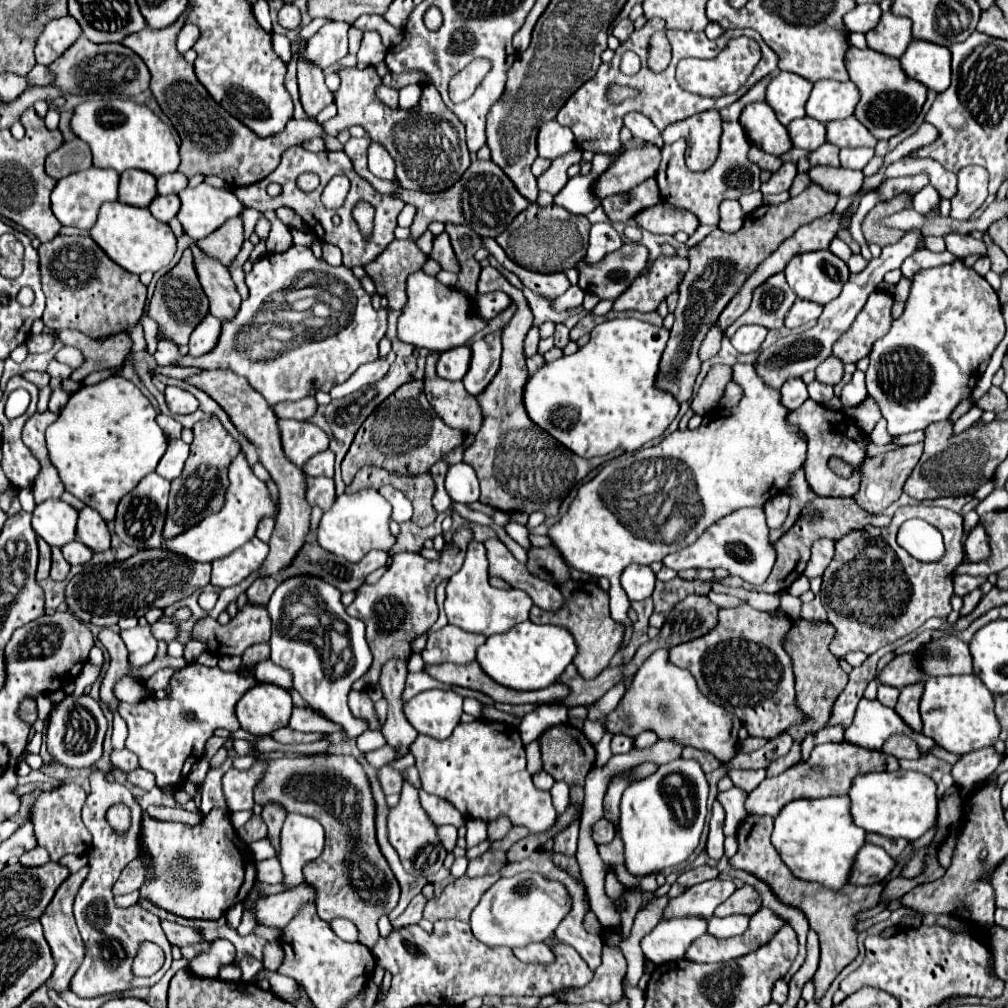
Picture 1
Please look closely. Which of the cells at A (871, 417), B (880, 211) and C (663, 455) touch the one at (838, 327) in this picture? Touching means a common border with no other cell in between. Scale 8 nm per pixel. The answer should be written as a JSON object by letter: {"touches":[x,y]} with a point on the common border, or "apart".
{"A":"apart","B":{"touches":[896,241]},"C":{"touches":[762,379]}}

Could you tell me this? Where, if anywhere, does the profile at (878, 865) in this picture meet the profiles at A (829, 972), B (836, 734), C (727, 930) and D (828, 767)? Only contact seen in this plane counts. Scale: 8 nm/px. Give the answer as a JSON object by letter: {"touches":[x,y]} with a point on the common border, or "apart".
{"A":{"touches":[867,884]},"B":"apart","C":"apart","D":"apart"}

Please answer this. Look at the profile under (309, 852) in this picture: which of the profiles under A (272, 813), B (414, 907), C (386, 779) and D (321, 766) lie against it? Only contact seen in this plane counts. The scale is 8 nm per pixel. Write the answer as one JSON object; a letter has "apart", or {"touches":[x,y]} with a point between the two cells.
{"A":{"touches":[279,833]},"B":"apart","C":"apart","D":{"touches":[323,844]}}

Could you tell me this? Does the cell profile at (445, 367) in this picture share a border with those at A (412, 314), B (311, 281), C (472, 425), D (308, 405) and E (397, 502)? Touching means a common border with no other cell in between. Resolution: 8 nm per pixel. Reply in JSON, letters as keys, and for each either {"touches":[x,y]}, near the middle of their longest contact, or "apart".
{"A":{"touches":[453,348]},"B":"apart","C":{"touches":[441,376]},"D":"apart","E":"apart"}

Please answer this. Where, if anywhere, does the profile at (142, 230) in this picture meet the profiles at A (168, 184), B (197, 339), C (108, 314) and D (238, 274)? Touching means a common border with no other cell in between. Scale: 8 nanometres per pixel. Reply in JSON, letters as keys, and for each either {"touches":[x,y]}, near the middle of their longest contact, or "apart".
{"A":"apart","B":"apart","C":{"touches":[110,257]},"D":"apart"}

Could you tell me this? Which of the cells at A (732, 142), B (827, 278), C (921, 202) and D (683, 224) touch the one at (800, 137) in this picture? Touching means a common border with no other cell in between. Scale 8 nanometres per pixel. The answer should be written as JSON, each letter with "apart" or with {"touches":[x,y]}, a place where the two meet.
{"A":"apart","B":"apart","C":"apart","D":"apart"}

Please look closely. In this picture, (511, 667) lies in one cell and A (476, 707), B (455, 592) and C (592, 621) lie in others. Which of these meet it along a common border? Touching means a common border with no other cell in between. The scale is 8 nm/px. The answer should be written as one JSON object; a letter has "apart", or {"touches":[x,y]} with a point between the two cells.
{"A":"apart","B":{"touches":[508,630]},"C":{"touches":[564,628]}}

